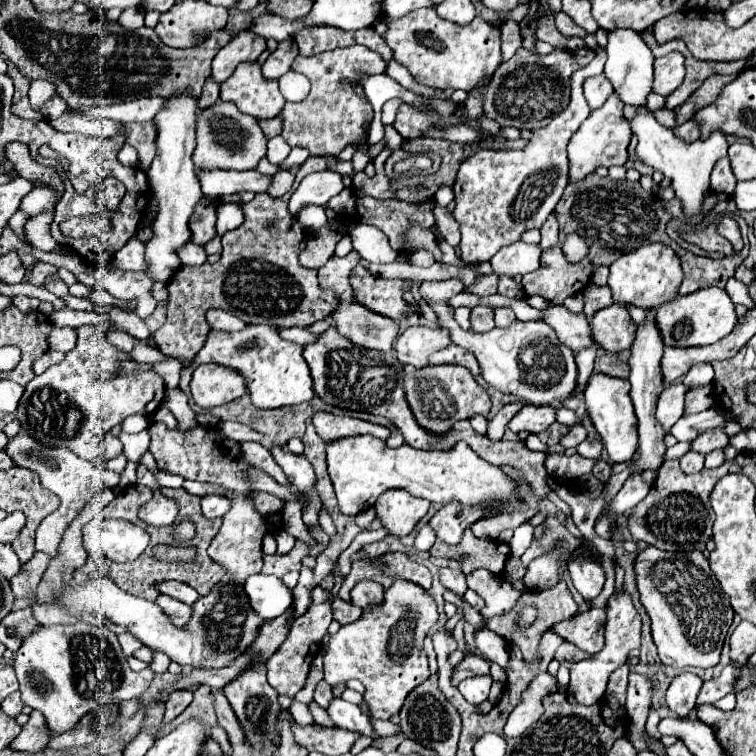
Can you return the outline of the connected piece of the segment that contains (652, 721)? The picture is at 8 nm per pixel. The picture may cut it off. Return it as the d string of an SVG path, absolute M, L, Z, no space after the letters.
M651 708L651 714L647 718L647 734L653 738L653 740L661 740L661 734L657 732L657 726L659 726L659 716L655 712L655 708Z

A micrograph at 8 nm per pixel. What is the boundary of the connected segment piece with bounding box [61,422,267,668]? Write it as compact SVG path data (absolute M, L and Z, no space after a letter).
M153 422L149 426L149 436L151 436L151 454L155 456L155 462L157 462L157 468L161 472L169 472L169 474L179 474L183 476L185 480L197 480L197 482L211 482L215 486L221 488L221 492L215 492L215 494L221 494L225 498L231 500L231 508L229 512L223 516L223 524L221 524L221 530L217 532L217 536L213 538L211 546L207 548L207 554L211 560L215 560L219 566L225 568L225 576L219 580L217 586L213 586L213 590L199 598L193 606L193 616L191 620L183 626L183 628L177 628L169 622L167 614L155 604L155 602L149 602L149 600L143 600L143 598L137 598L137 596L131 596L127 592L123 592L119 586L115 586L113 580L109 578L97 578L97 580L91 580L87 582L85 586L79 586L79 584L73 584L73 586L65 586L63 588L63 598L61 602L67 604L67 610L71 614L75 614L77 618L81 618L83 614L91 612L91 614L103 614L107 616L111 622L115 624L121 624L121 626L127 626L129 632L139 638L145 646L149 648L157 648L165 654L171 656L171 660L175 660L177 664L181 666L199 666L199 668L225 668L229 666L239 654L247 652L249 646L255 642L257 638L257 632L259 628L263 626L263 618L259 618L255 614L255 610L251 610L251 604L249 604L249 598L245 594L245 580L251 576L251 574L257 574L263 566L263 552L261 552L261 540L263 536L267 534L267 528L265 528L265 520L263 516L255 510L255 504L251 500L251 494L253 492L259 492L257 488L253 488L249 484L249 462L245 462L243 454L241 454L241 444L239 442L227 442L225 438L221 438L213 428L205 428L205 426L195 426L191 430L179 430L179 428L173 428L169 430L163 422Z

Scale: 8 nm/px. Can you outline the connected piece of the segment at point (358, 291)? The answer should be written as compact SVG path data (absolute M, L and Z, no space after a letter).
M355 266L349 276L353 298L361 306L365 306L371 312L377 312L381 316L387 316L391 320L401 320L403 312L411 308L403 300L403 282L401 280L383 280L373 278L363 266Z

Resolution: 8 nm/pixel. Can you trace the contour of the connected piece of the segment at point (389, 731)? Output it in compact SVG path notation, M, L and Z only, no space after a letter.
M371 720L373 722L373 728L377 730L377 734L381 736L395 736L395 734L401 734L401 728L395 726L393 722L389 720Z

